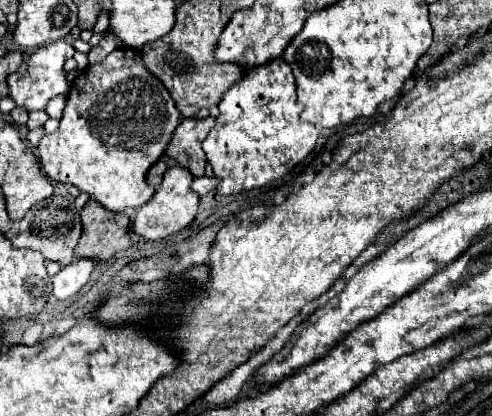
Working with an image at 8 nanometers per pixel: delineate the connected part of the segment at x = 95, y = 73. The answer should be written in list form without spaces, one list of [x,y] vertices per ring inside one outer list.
[[[121,47],[115,53],[109,53],[101,63],[83,69],[73,81],[59,129],[53,135],[43,137],[39,143],[39,161],[49,179],[75,185],[79,191],[87,193],[113,213],[125,211],[129,207],[137,209],[155,193],[155,189],[145,181],[145,173],[161,157],[175,127],[179,125],[179,119],[181,115],[171,95],[163,83],[145,69],[141,53]]]

